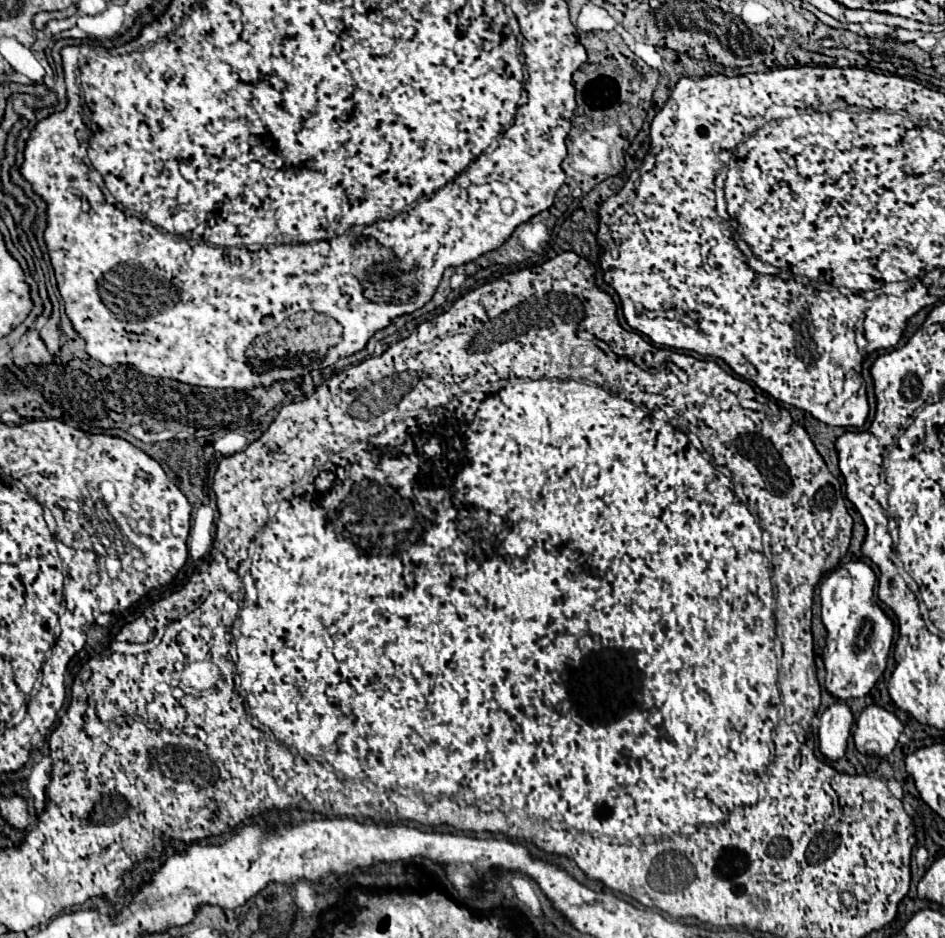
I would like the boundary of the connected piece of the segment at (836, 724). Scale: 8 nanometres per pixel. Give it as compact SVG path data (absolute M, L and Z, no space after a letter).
M834 703L822 713L818 741L824 757L836 761L844 755L846 743L852 731L852 723L854 723L854 717L846 703Z

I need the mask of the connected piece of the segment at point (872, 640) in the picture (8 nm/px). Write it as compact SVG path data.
M846 563L834 569L820 587L822 623L828 631L824 649L826 689L842 701L864 697L882 677L888 663L888 653L894 641L894 623L880 609L874 597L874 585L876 575L868 565Z

